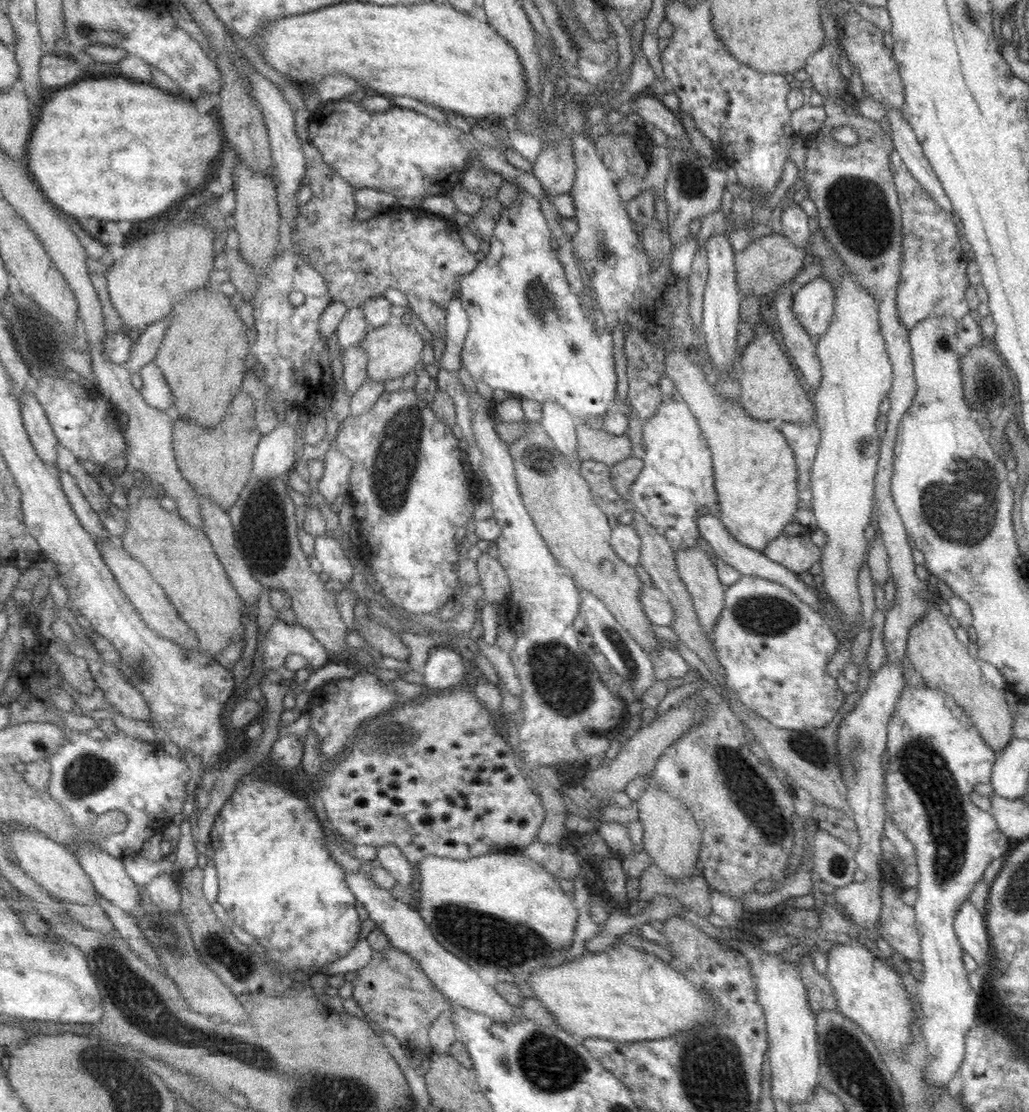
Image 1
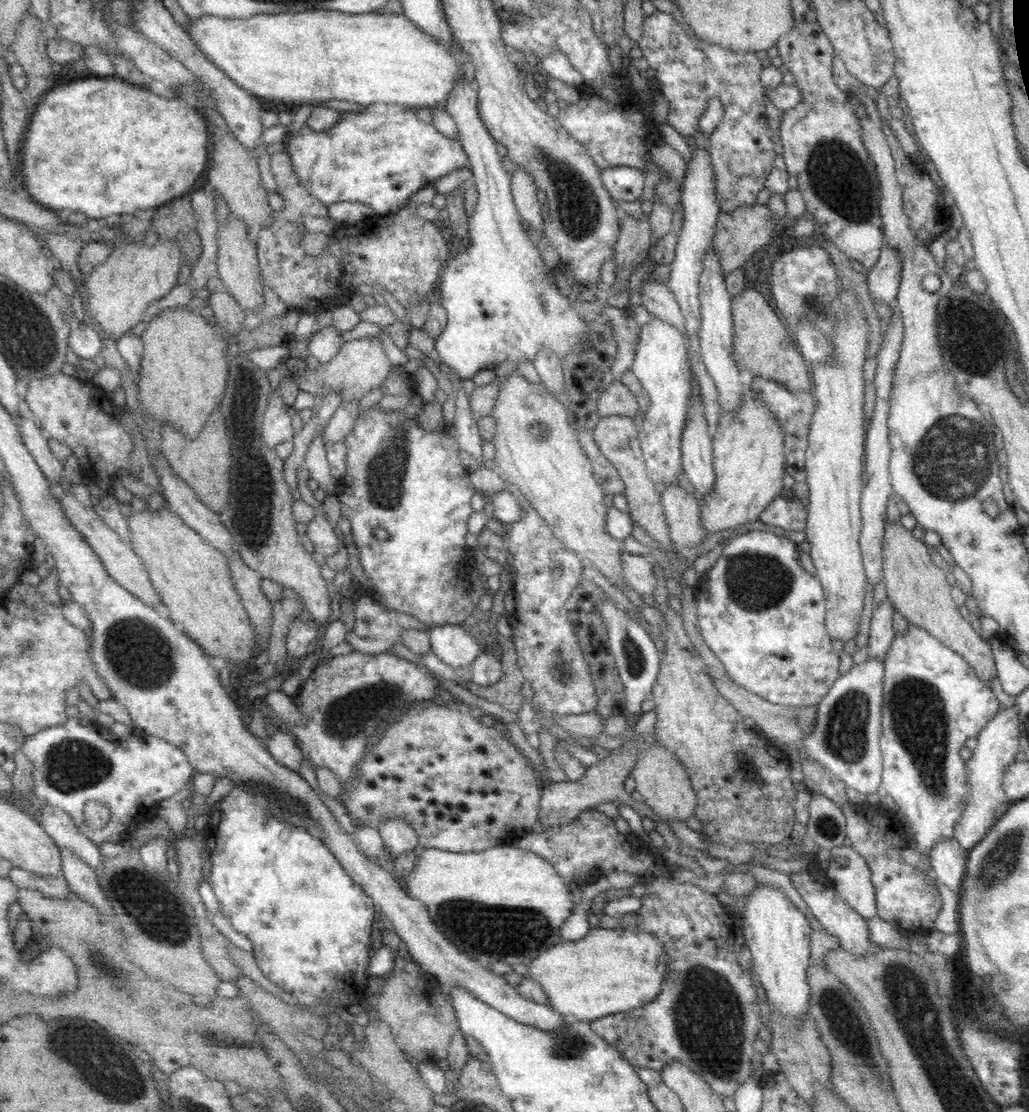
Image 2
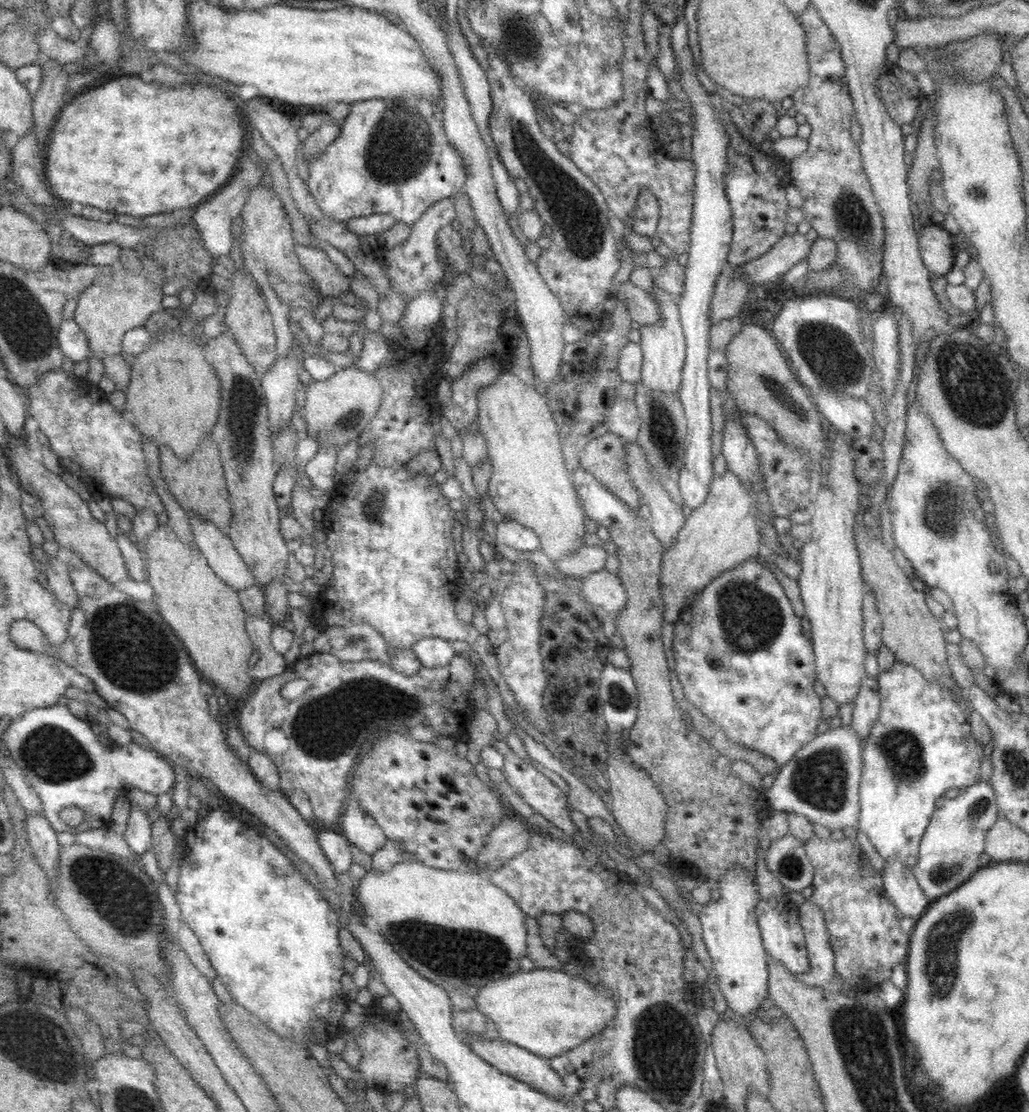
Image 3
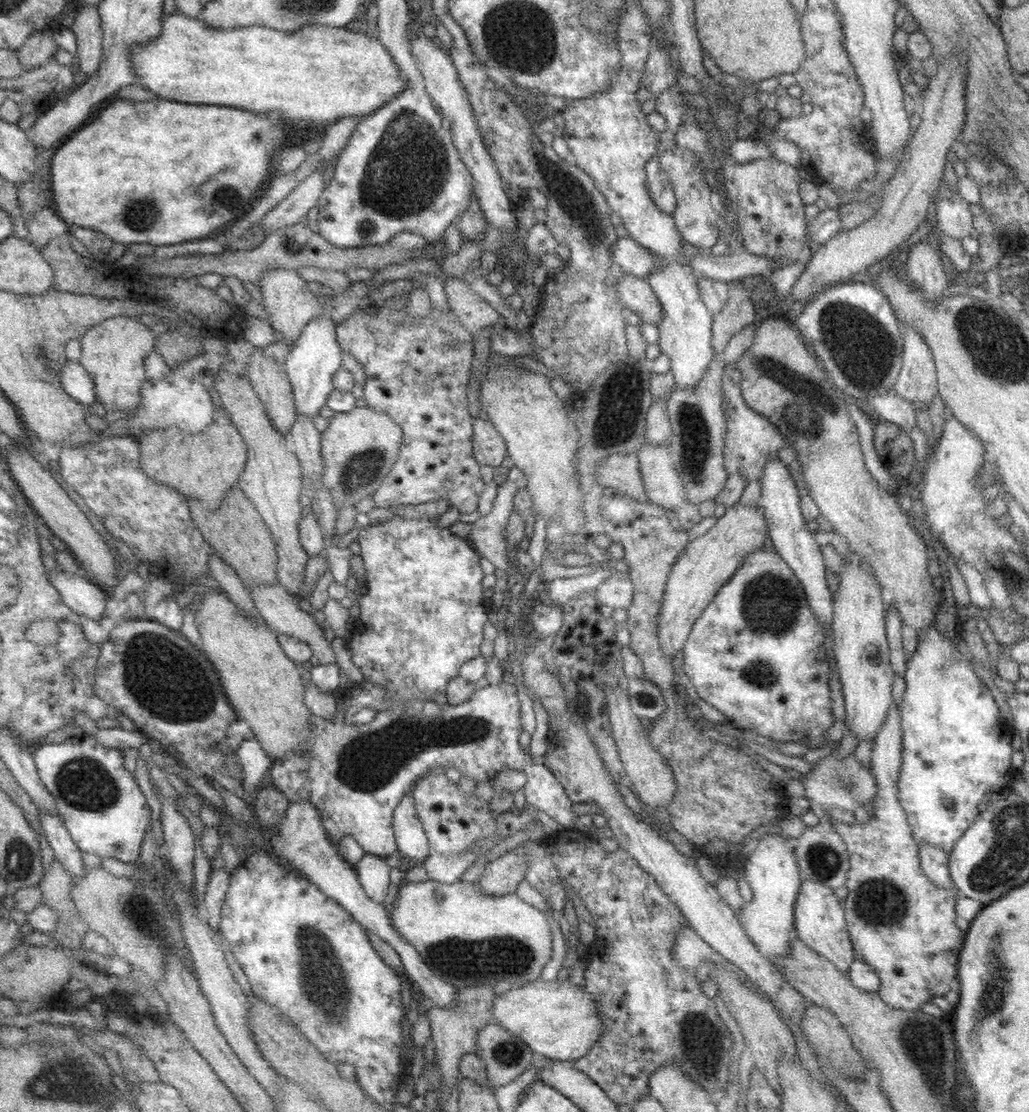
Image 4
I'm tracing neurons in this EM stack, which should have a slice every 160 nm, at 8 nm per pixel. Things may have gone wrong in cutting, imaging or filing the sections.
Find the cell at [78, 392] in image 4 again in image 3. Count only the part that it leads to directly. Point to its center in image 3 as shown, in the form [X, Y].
[75, 345]

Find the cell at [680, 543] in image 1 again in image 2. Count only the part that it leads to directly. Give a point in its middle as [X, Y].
[661, 365]

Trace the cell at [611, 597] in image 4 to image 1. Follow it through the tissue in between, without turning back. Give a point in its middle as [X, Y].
[655, 605]

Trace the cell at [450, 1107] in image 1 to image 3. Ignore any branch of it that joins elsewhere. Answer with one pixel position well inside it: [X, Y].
[438, 1102]

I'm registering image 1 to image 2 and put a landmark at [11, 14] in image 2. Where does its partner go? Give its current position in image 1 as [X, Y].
[35, 6]

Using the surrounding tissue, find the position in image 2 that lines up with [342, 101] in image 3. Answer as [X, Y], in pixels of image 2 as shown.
[323, 98]

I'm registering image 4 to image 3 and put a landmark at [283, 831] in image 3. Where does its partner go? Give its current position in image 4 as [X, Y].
[330, 861]

